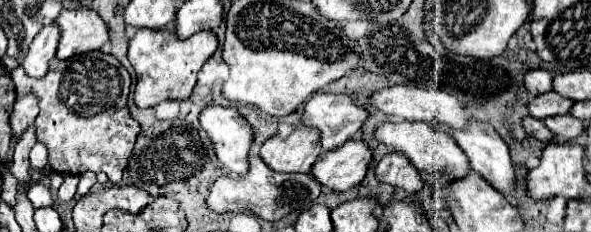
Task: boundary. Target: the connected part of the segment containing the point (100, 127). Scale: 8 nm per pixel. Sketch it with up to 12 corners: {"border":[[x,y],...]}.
{"border":[[104,52],[54,58],[28,86],[58,174],[118,184],[140,124]]}

